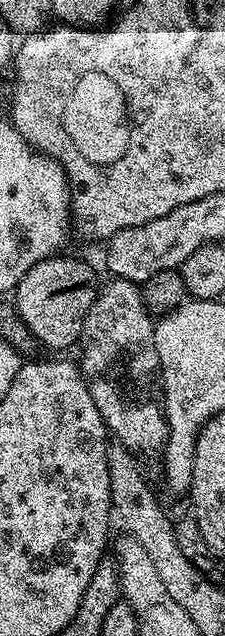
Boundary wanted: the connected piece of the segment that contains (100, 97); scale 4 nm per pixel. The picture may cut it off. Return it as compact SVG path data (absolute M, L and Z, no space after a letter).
M88 72L78 80L65 104L62 122L76 150L98 166L110 166L128 150L128 107L119 85L101 72Z

